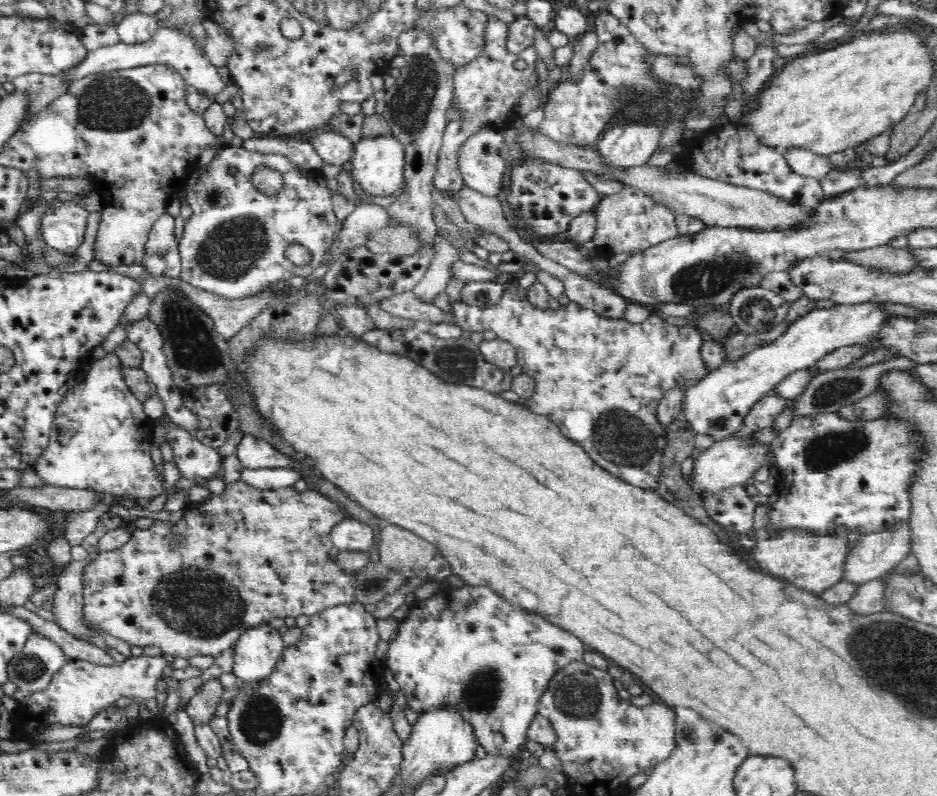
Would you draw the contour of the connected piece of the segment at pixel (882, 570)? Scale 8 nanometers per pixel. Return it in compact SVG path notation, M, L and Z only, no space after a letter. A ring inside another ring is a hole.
M903 520L881 531L862 534L855 541L848 558L846 558L846 572L844 572L845 578L843 580L864 584L884 577L900 562L906 560L910 552L912 552L912 529L910 529L909 520Z

